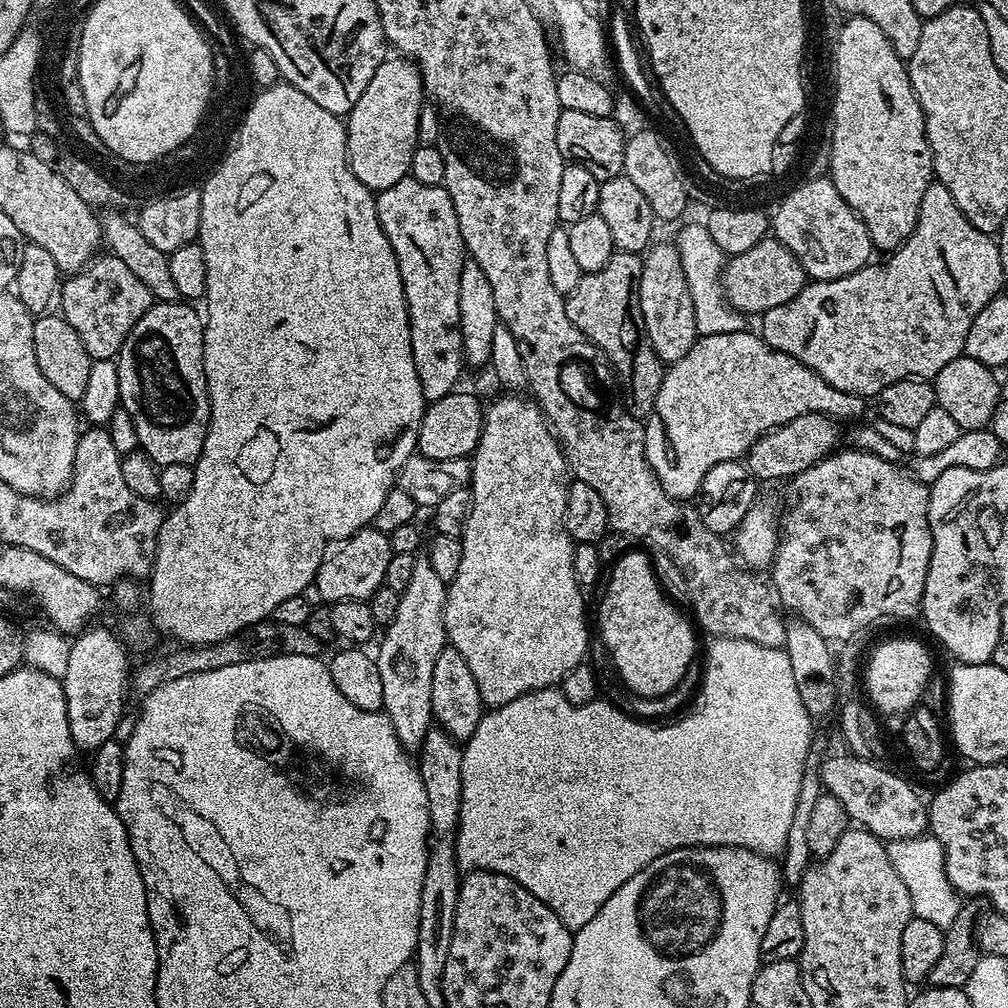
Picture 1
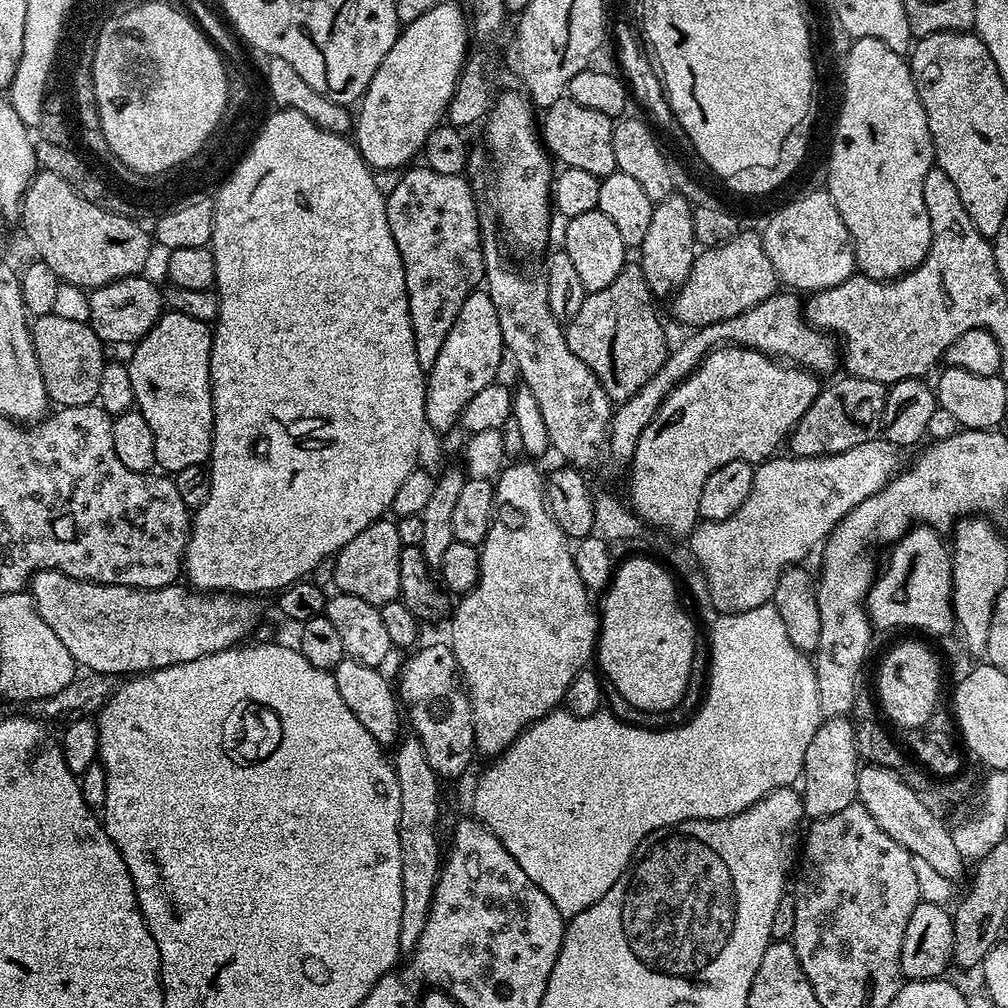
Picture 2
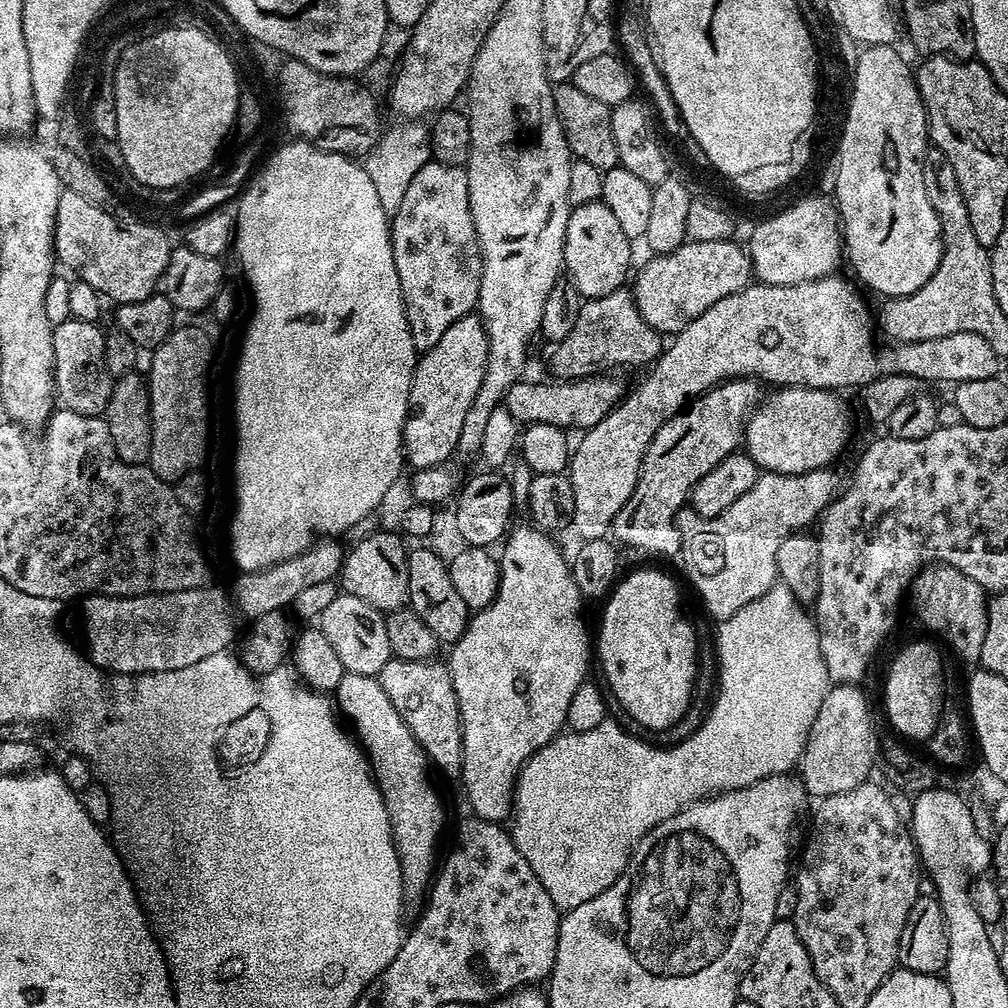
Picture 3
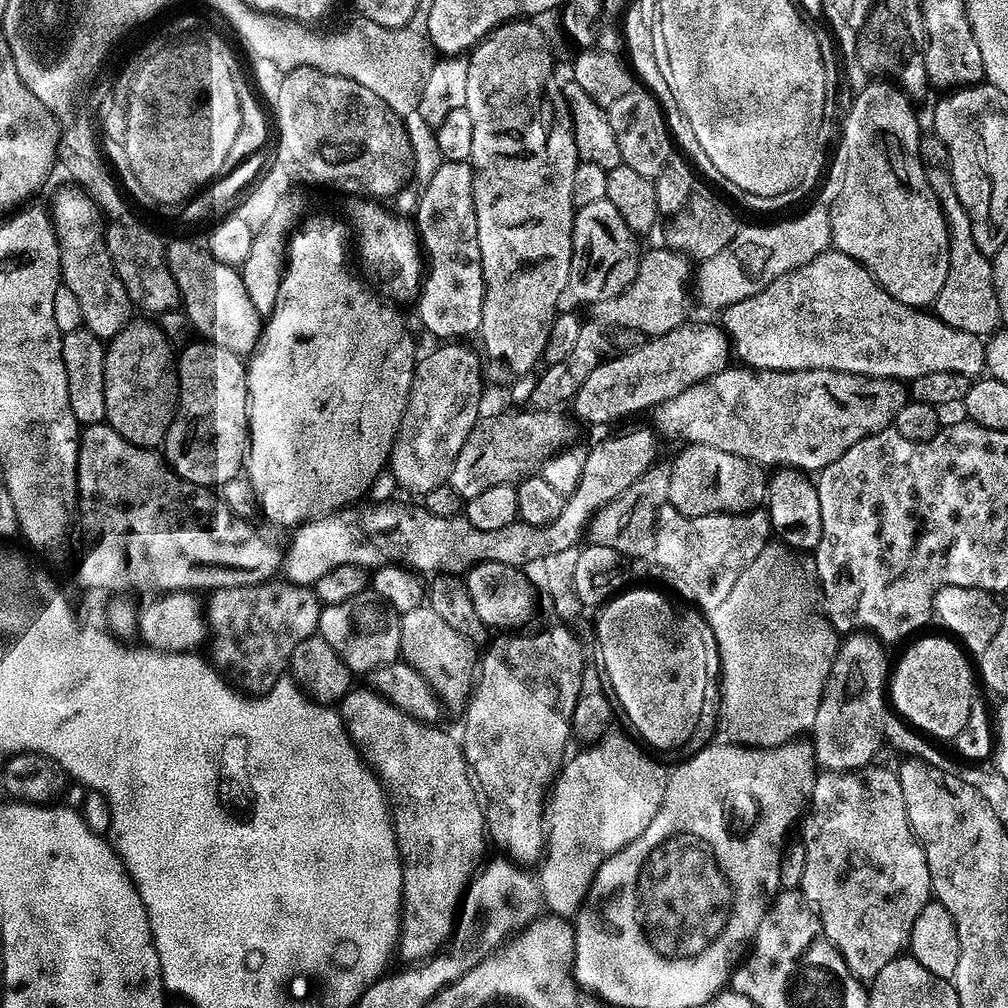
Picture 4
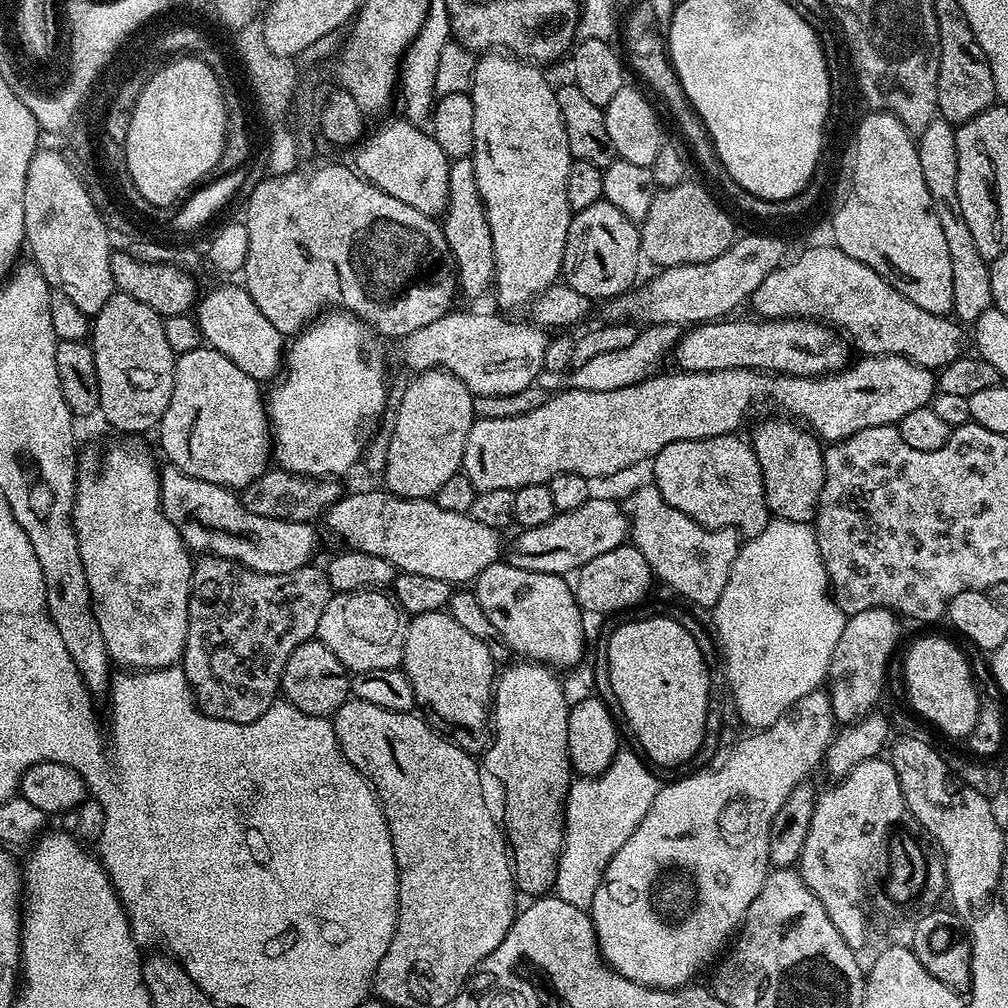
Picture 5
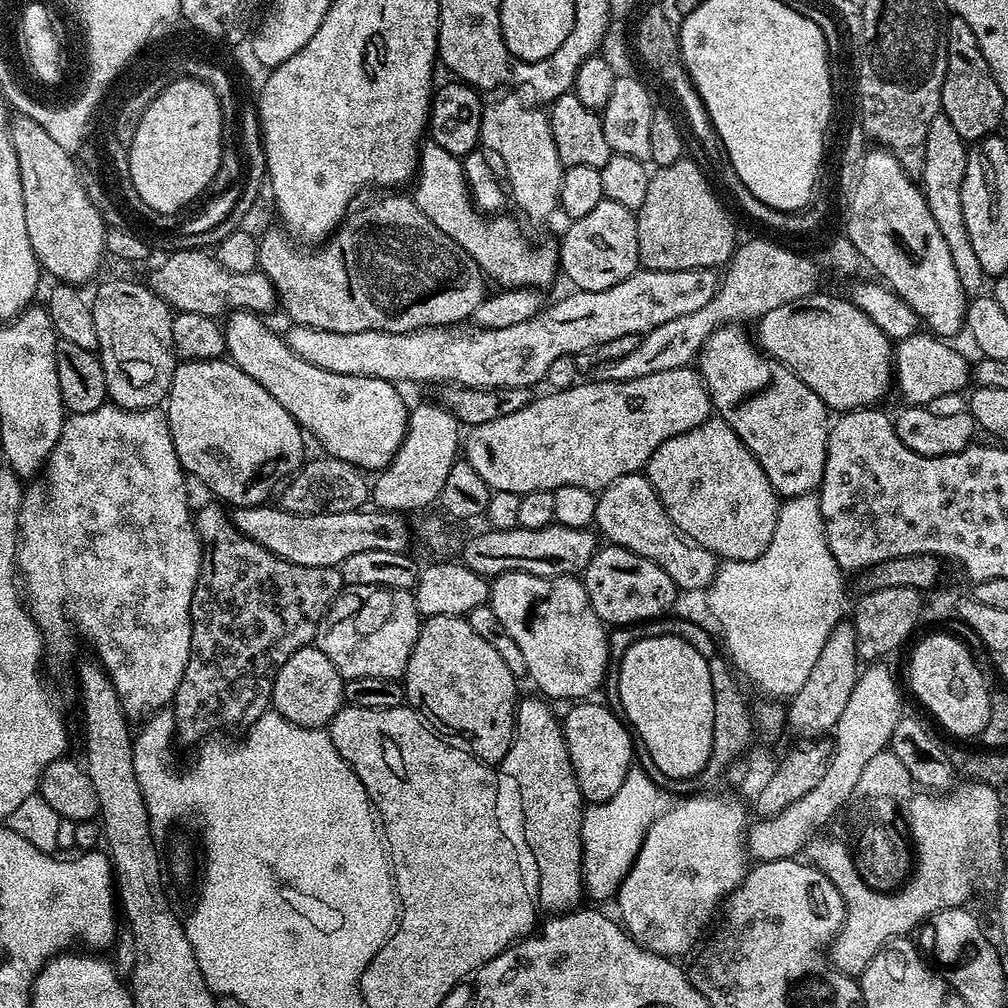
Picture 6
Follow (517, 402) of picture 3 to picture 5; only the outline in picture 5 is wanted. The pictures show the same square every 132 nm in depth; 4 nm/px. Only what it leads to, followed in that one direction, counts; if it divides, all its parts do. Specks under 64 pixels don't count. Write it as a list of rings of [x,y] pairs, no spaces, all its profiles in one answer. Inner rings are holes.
[[[721,318],[689,327],[674,349],[675,367],[681,372],[754,368],[782,376],[826,376],[849,363],[849,341],[837,329],[819,320],[732,319],[736,318]]]

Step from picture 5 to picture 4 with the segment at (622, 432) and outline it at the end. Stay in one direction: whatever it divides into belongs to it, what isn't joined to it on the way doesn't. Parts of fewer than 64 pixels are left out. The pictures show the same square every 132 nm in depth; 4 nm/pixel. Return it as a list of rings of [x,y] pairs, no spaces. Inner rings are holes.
[[[735,366],[736,368],[729,370],[721,370],[717,372],[711,379],[705,380],[701,384],[695,384],[693,388],[688,388],[682,394],[669,400],[663,405],[660,416],[659,431],[665,432],[668,436],[681,436],[684,442],[688,444],[705,444],[706,446],[714,446],[718,450],[726,450],[726,454],[738,454],[742,458],[746,458],[752,464],[759,464],[768,470],[795,468],[805,474],[819,474],[826,466],[830,466],[830,462],[834,462],[838,458],[842,458],[842,454],[846,454],[846,450],[850,450],[850,446],[854,446],[854,442],[862,442],[862,438],[872,436],[876,432],[880,432],[883,428],[889,427],[896,419],[896,410],[898,407],[898,399],[896,400],[896,392],[891,383],[882,380],[878,376],[859,376],[858,374],[846,374],[838,370],[802,370],[801,372],[771,372],[770,370],[755,370],[747,366]],[[520,410],[517,416],[485,416],[476,421],[470,430],[458,458],[454,458],[454,470],[450,470],[447,487],[459,494],[461,501],[473,500],[482,490],[499,484],[516,484],[531,476],[544,463],[547,456],[557,451],[561,443],[560,432],[552,428],[552,420],[544,410]]]

